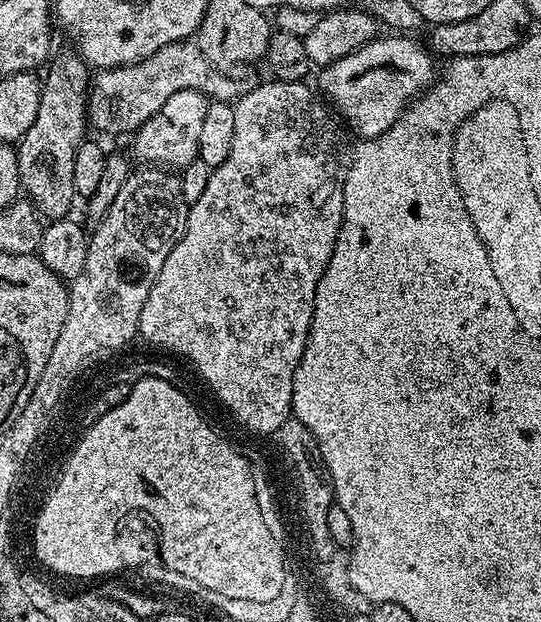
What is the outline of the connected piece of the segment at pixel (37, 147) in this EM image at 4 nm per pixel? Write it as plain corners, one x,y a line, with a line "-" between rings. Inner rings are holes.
70,51
53,56
49,64
50,72
46,79
44,75
41,80
42,96
40,109
36,111
36,121
32,121
28,133
24,133
16,143
22,191
28,196
30,203
42,215
46,214
45,218
50,221
71,214
70,206
76,202
72,169
76,169
76,153
87,138
86,131
88,132
92,71
81,55

